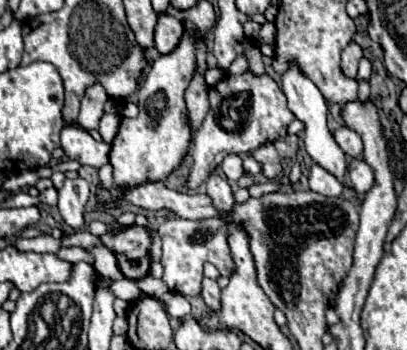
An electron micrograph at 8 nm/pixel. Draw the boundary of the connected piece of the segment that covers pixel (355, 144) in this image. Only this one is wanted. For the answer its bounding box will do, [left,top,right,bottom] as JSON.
[333,128,363,158]

